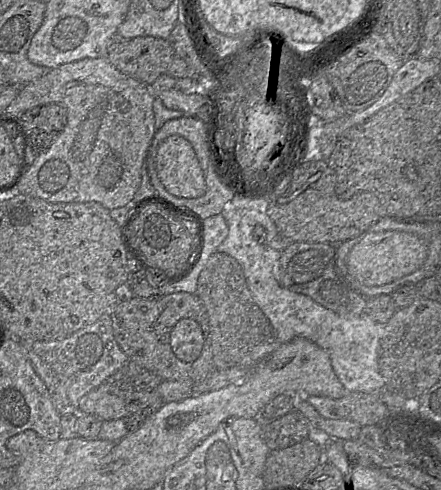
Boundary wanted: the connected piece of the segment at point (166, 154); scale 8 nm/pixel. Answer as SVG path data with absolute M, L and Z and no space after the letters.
M180 135L163 140L156 154L157 175L175 197L195 199L206 191L206 180L192 144Z

